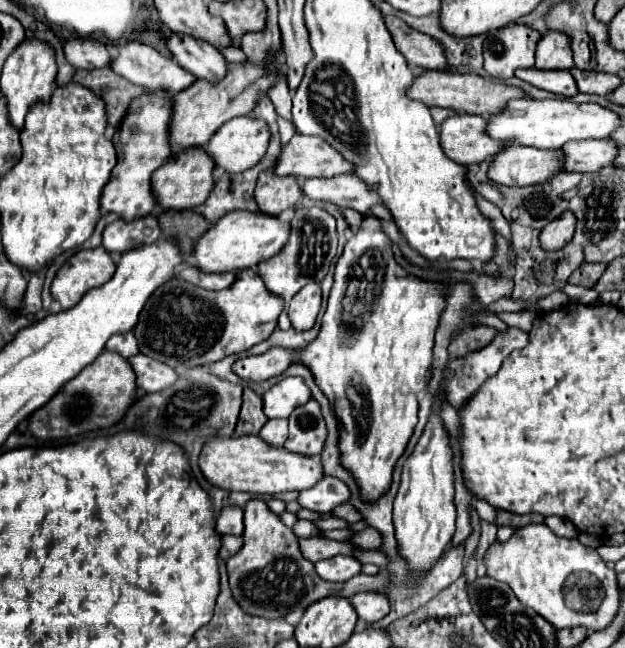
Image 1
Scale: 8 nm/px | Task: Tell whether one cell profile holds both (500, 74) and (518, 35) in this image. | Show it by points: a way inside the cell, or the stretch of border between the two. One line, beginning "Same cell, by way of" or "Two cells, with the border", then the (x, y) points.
Same cell, by way of (511, 57)

